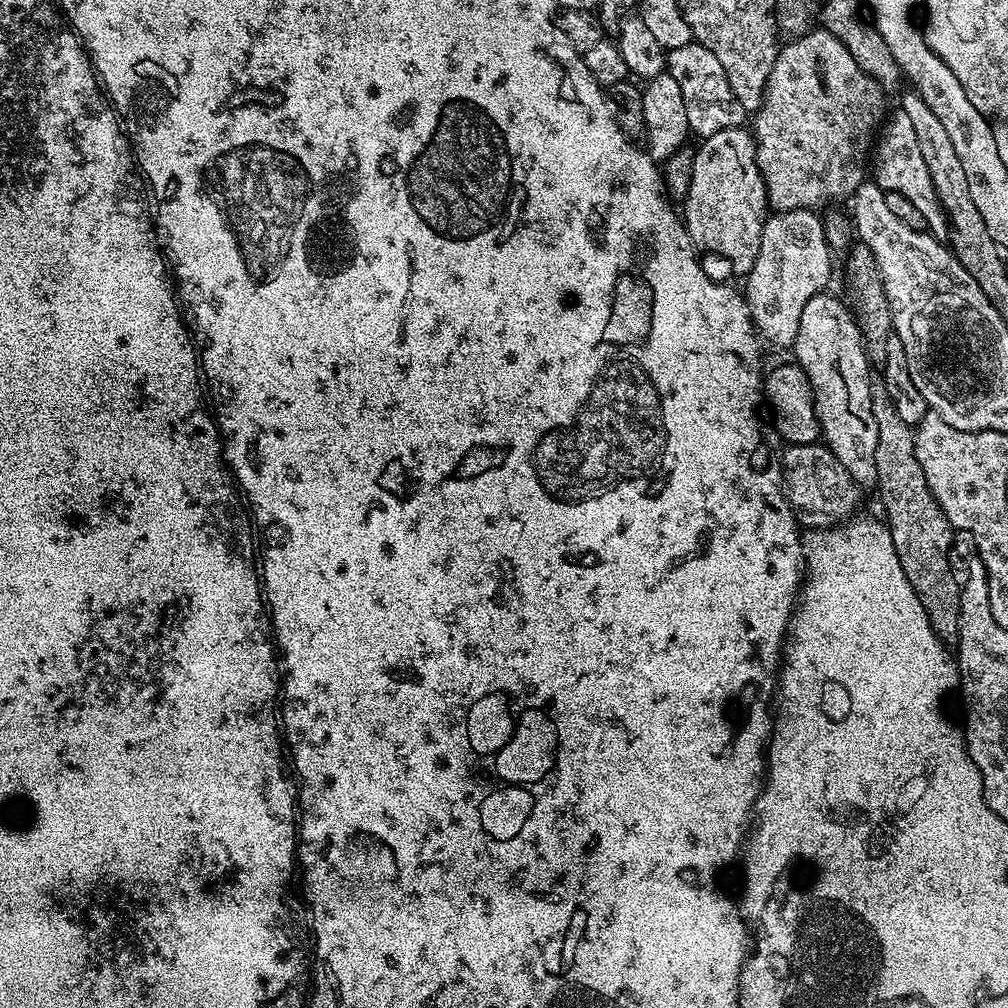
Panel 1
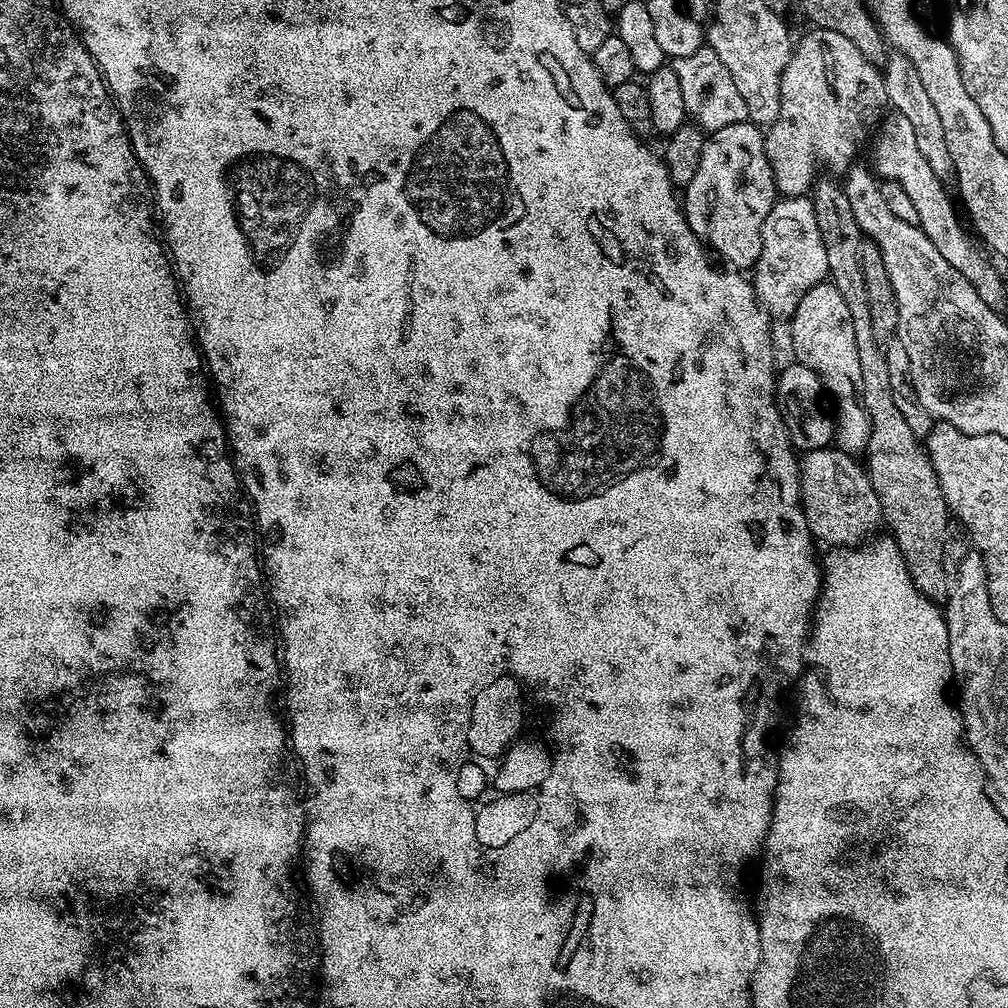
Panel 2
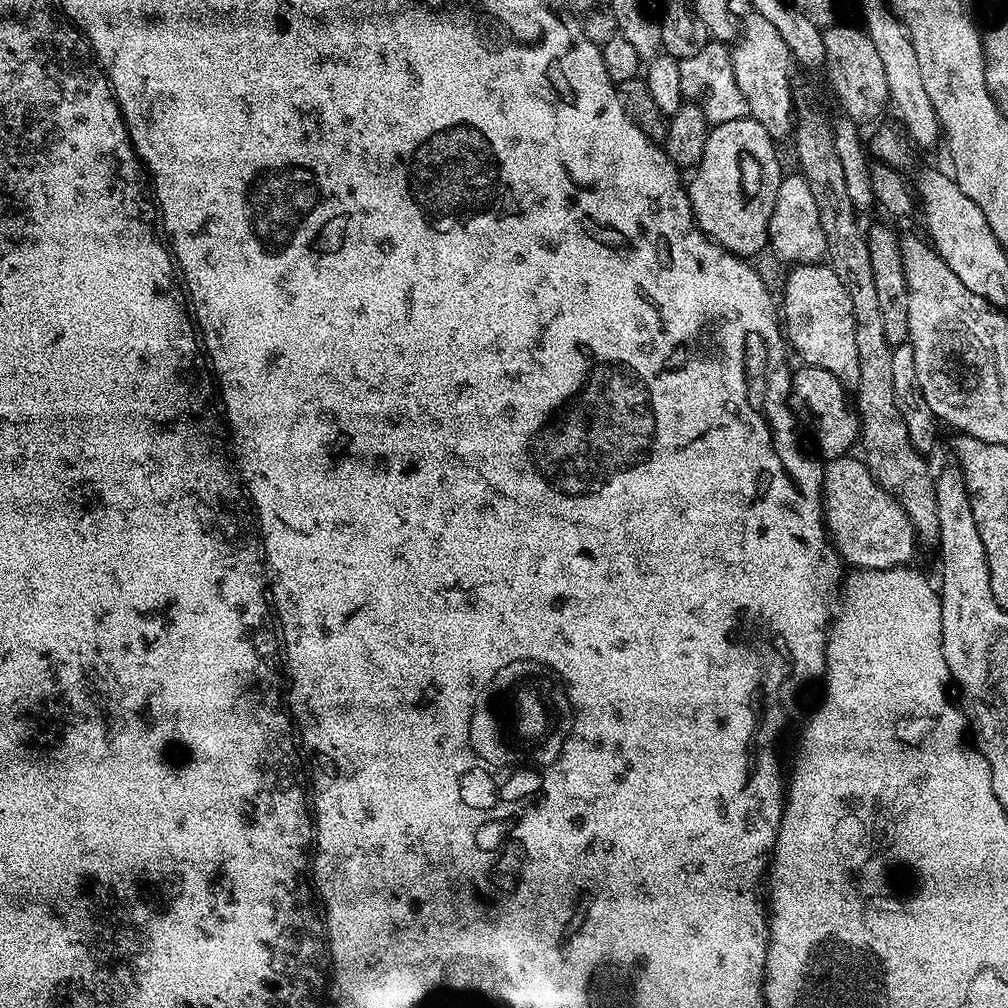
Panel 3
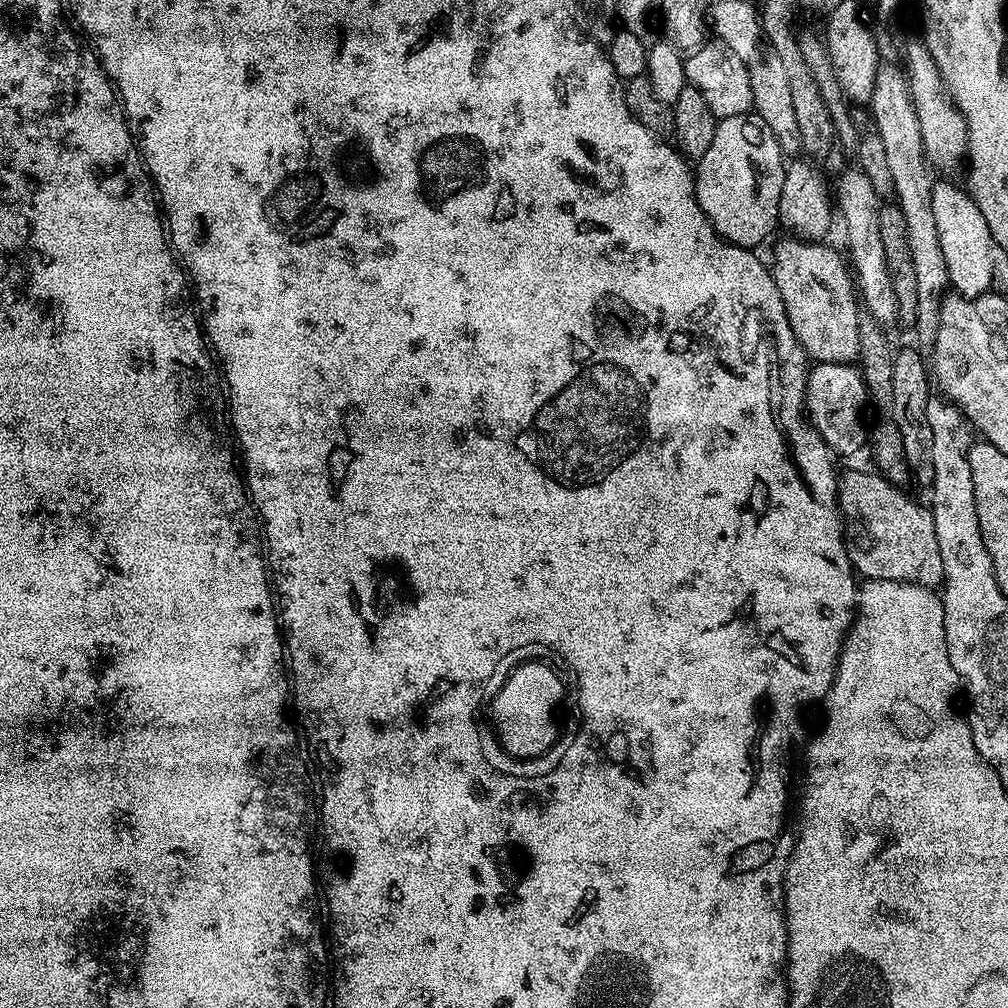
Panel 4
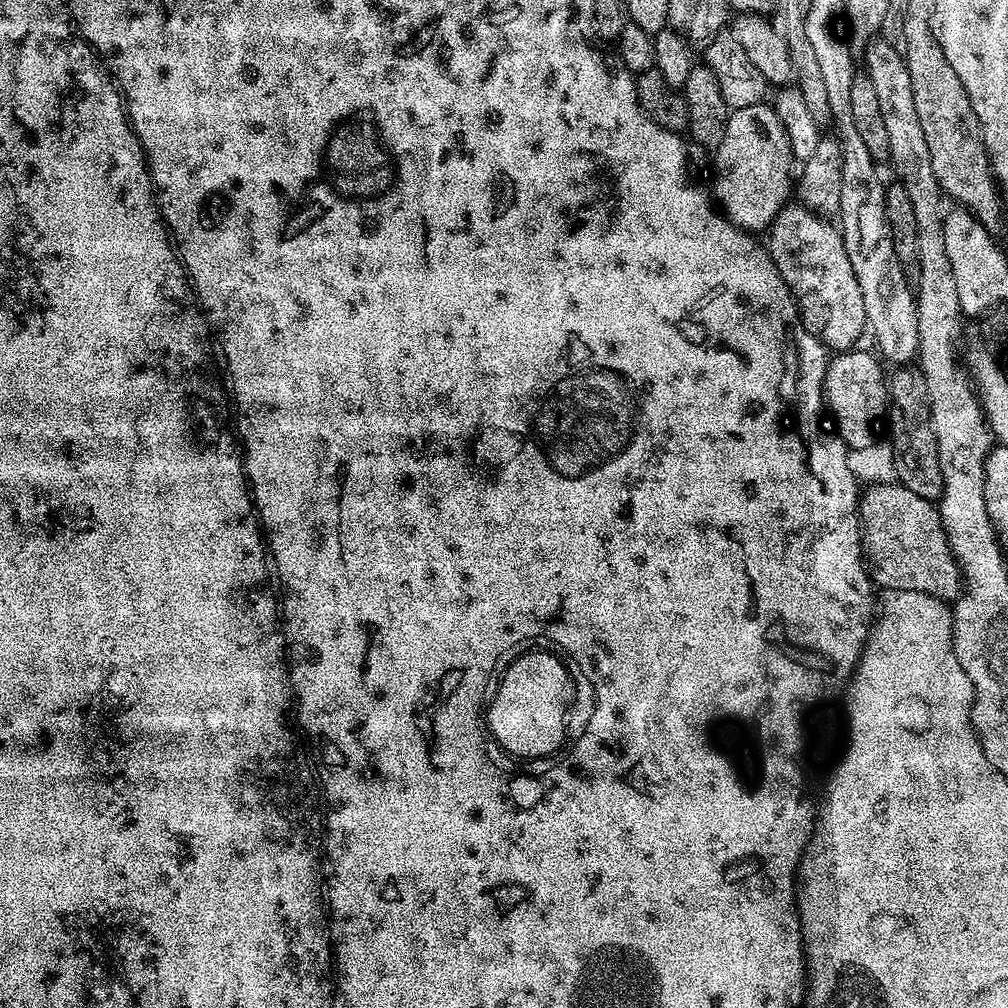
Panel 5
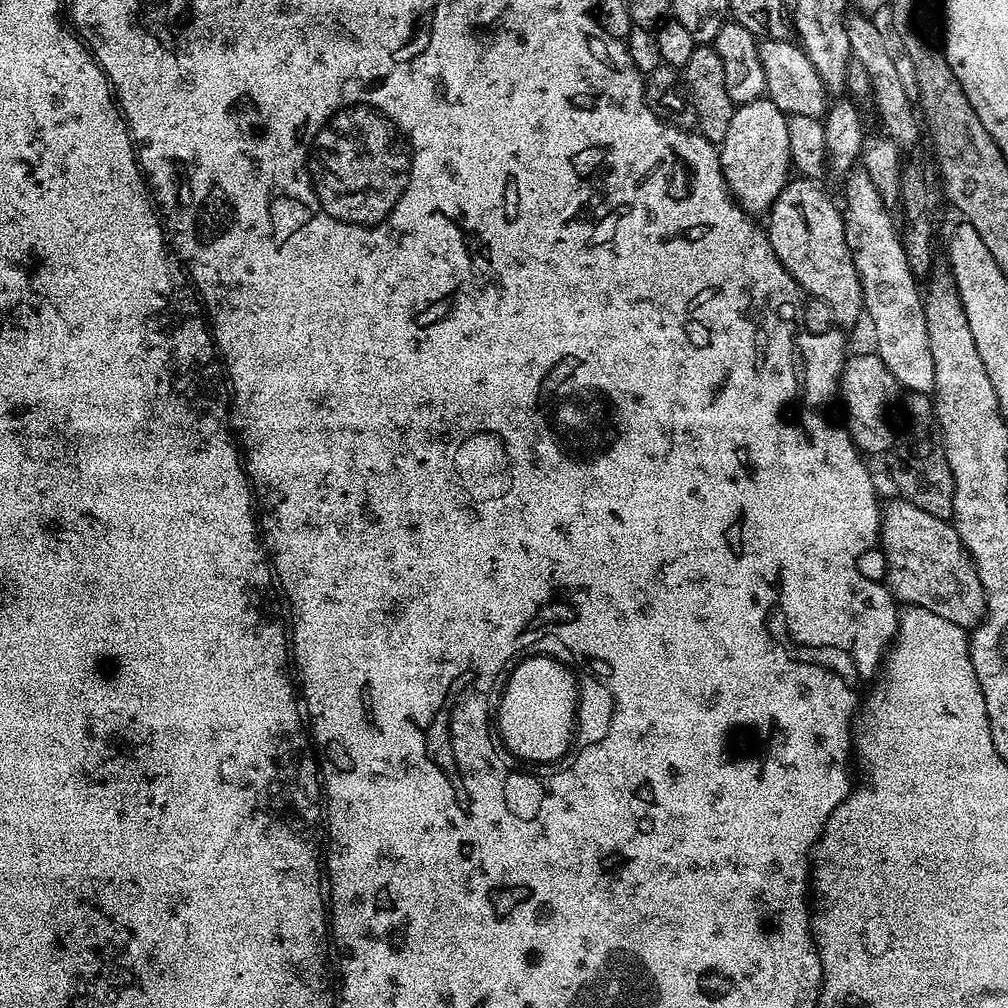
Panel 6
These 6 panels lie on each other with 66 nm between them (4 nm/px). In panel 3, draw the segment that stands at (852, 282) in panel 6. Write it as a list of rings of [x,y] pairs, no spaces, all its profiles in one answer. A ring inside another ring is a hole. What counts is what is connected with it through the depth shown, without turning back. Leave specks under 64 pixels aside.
[[[827,263],[797,264],[791,269],[784,284],[782,300],[782,331],[791,351],[801,356],[810,368],[825,368],[846,386],[858,382],[858,345],[854,338],[854,306],[850,306],[850,294],[838,279],[838,274]]]

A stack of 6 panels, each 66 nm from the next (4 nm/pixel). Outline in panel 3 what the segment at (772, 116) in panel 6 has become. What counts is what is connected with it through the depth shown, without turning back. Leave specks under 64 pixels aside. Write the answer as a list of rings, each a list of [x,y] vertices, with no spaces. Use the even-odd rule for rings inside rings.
[[[745,118],[743,120],[735,120],[734,122],[722,122],[715,126],[709,127],[708,137],[706,138],[706,150],[702,150],[702,158],[700,163],[696,165],[694,169],[694,175],[692,184],[687,185],[688,189],[688,200],[692,203],[692,214],[696,221],[696,225],[705,234],[715,242],[715,244],[720,244],[725,252],[732,252],[736,256],[742,256],[745,258],[753,258],[760,251],[767,249],[769,247],[768,243],[768,227],[770,226],[770,214],[774,214],[774,202],[778,198],[778,186],[782,179],[782,171],[780,172],[780,156],[776,153],[777,141],[773,136],[766,130],[766,126],[762,126],[751,118]]]

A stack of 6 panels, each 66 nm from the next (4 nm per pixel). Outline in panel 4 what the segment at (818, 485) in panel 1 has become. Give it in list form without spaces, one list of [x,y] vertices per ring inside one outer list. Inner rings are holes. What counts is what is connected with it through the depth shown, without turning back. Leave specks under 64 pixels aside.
[[[852,468],[838,480],[840,515],[851,535],[852,532],[856,535],[856,540],[847,541],[853,569],[864,580],[906,582],[939,589],[944,582],[944,571],[931,511],[925,505],[923,508],[918,501],[911,500],[903,487],[872,472]]]

